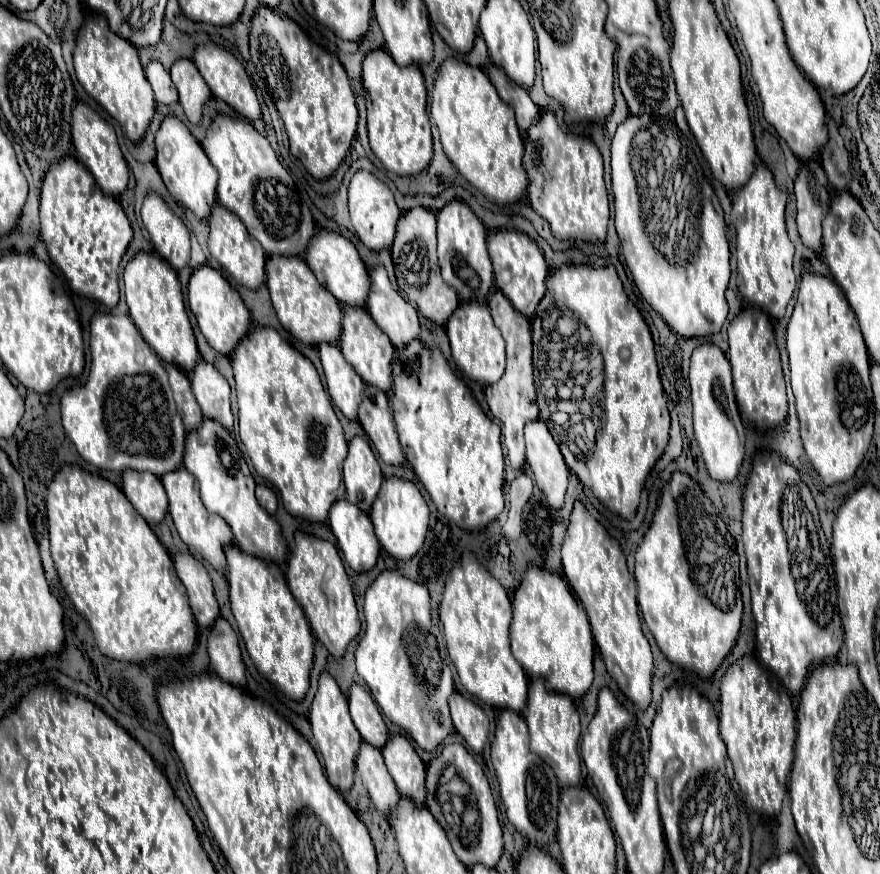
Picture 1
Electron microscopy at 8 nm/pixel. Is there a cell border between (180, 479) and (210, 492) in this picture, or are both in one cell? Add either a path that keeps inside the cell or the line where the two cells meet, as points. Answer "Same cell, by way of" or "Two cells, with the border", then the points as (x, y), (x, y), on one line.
Two cells, with the border (182, 467), (185, 467), (185, 470), (198, 480), (200, 499), (203, 501), (204, 507), (209, 512), (222, 516), (228, 527), (231, 527), (234, 543)

